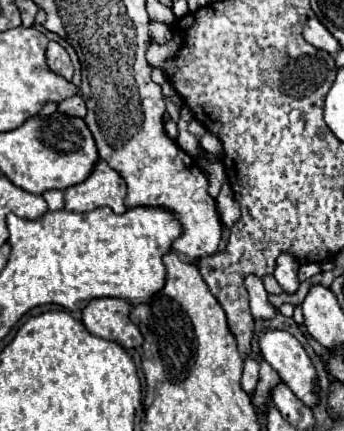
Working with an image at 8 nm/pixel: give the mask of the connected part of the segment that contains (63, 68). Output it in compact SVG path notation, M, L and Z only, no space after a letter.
M49 42L49 46L47 46L47 62L49 62L49 68L51 68L55 74L61 74L61 76L67 78L67 80L73 78L71 58L69 58L67 50L65 50L61 44Z

